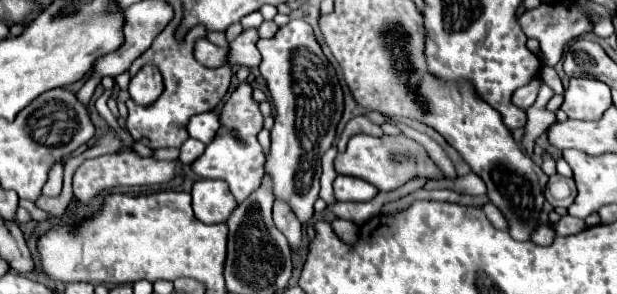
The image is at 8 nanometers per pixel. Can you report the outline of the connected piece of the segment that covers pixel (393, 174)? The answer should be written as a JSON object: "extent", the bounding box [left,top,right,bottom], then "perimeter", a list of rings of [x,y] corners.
{"extent":[335,135,443,191],"perimeter":[[[355,135],[355,137],[351,137],[347,151],[337,155],[335,169],[341,175],[353,175],[353,177],[365,179],[365,181],[373,183],[379,191],[393,191],[393,189],[405,185],[413,177],[443,179],[441,169],[433,163],[433,159],[427,155],[427,151],[417,141],[413,141],[405,135],[399,135],[399,137]]]}

